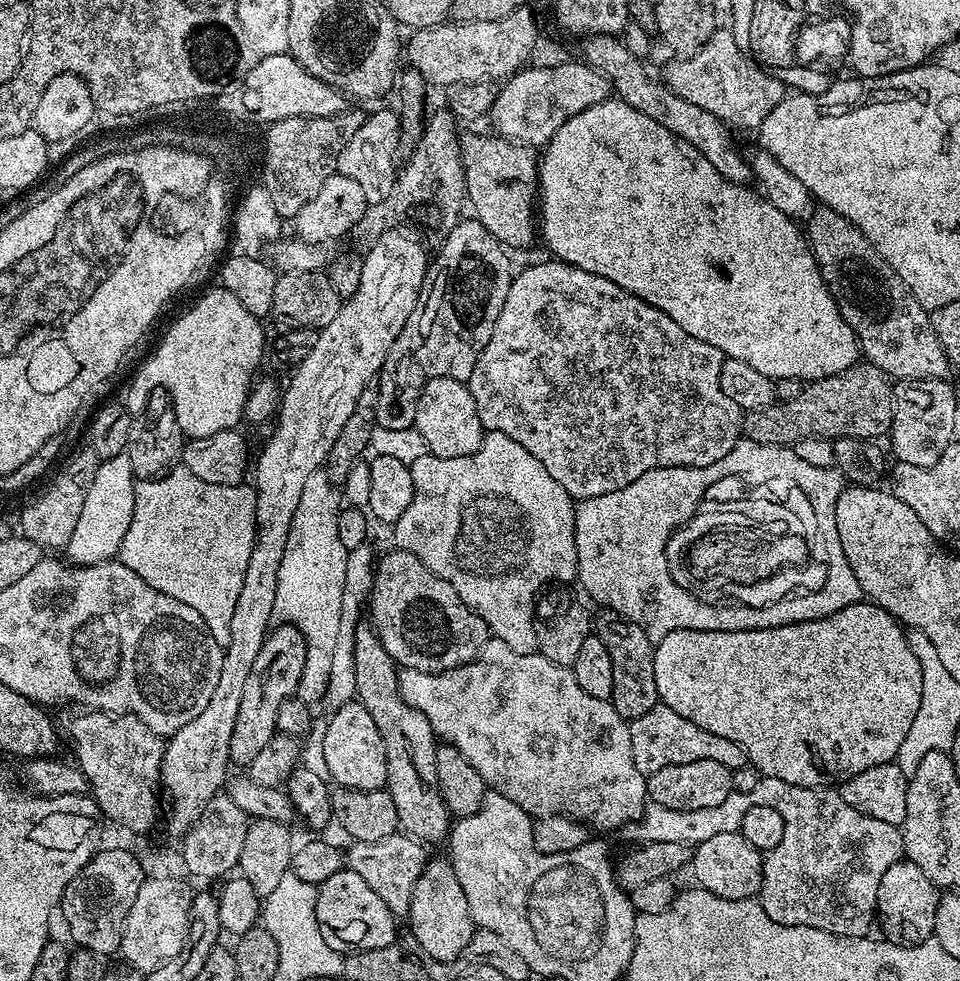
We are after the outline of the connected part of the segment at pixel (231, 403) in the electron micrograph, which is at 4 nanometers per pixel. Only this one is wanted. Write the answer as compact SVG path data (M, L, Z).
M213 286L193 308L188 308L168 328L168 333L160 340L156 353L141 366L132 380L132 386L137 396L144 400L148 391L155 384L163 384L166 391L172 395L171 411L178 418L178 426L185 437L206 438L210 434L218 434L218 430L236 428L244 420L244 407L248 401L256 371L260 368L260 359L266 356L266 336L261 321L234 294L224 288Z

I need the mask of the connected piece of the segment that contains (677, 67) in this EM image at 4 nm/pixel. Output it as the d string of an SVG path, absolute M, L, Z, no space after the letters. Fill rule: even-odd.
M717 27L706 46L693 56L669 59L662 79L670 90L674 90L674 94L678 94L678 98L686 98L686 102L694 102L694 106L710 110L710 114L733 129L744 127L756 130L766 114L770 114L770 110L784 100L786 89L776 75L749 60L738 46L735 31L725 28Z

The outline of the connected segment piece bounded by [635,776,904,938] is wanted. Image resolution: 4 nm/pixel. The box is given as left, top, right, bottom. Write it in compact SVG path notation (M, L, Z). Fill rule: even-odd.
M765 776L758 782L758 786L754 786L754 790L750 790L750 794L738 794L731 792L726 798L726 802L721 802L718 806L710 806L707 810L670 810L666 806L658 806L649 803L645 807L644 815L640 817L635 825L636 832L644 842L657 840L658 842L682 842L683 844L691 844L693 846L706 842L706 838L715 838L717 834L723 832L738 832L742 817L746 815L746 810L750 810L750 806L774 806L774 810L778 810L778 814L783 820L783 836L778 842L778 846L774 847L765 855L763 866L763 882L758 893L758 899L761 906L766 910L766 914L774 922L779 925L788 926L811 926L815 929L826 930L835 936L840 937L865 937L872 924L874 924L874 913L876 911L876 899L878 898L878 882L882 882L882 874L886 874L886 870L890 870L890 866L894 866L904 856L904 839L900 833L899 827L890 822L878 822L878 818L870 818L863 816L858 810L854 810L854 806L850 806L847 802L842 802L839 791L835 787L825 786L823 788L807 788L806 786L794 786L790 782L782 782L782 778L770 778Z

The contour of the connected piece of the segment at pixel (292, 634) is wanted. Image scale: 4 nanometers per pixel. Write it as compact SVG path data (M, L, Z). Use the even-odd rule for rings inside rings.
M291 626L269 631L264 637L262 650L254 658L250 678L246 678L246 687L242 690L242 702L238 702L238 719L234 721L234 734L230 734L229 761L233 765L247 766L272 736L277 735L278 706L289 699L299 689L302 670L308 663L308 644L303 634Z

